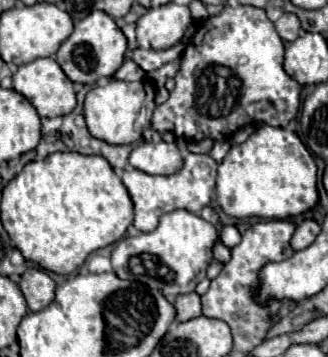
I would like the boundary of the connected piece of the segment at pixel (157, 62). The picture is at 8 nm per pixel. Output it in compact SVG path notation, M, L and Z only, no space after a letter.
M175 46L169 50L145 50L145 48L137 48L133 50L133 60L145 70L145 72L153 72L157 68L161 68L163 64L175 60L179 56L181 50L177 50Z

